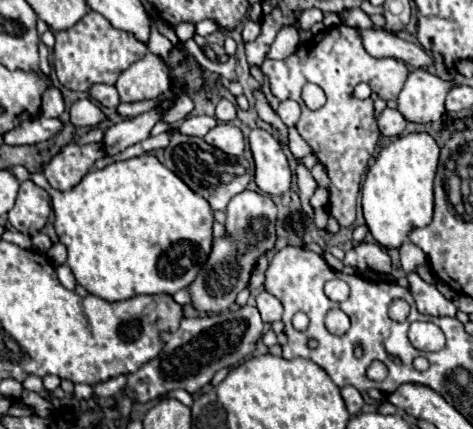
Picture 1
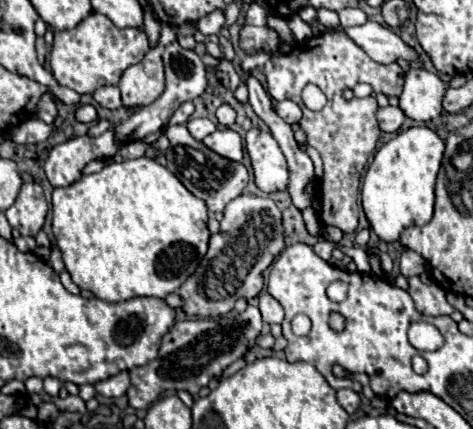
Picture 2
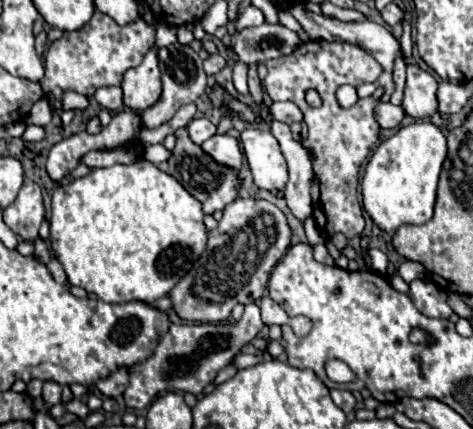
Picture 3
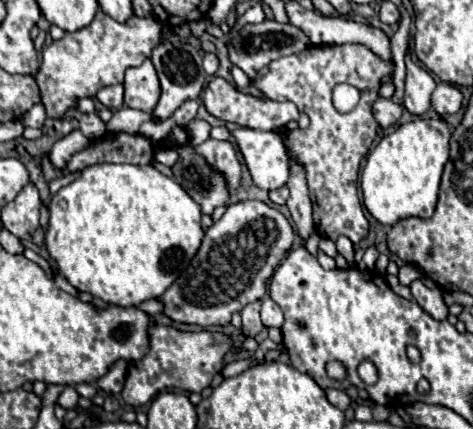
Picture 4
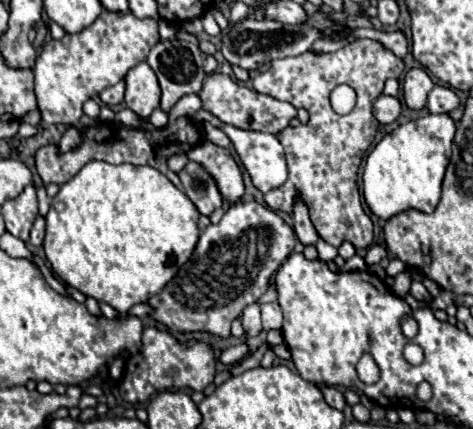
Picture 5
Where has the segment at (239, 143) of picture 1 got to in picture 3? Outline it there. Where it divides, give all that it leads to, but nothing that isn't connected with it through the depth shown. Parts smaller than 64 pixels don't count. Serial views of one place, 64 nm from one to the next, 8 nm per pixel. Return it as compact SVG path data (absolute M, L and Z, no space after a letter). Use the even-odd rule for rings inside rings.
M214 134L212 138L208 138L202 144L202 150L206 154L210 154L216 162L220 162L224 166L230 166L234 170L238 170L242 166L242 150L240 150L240 144L230 134Z

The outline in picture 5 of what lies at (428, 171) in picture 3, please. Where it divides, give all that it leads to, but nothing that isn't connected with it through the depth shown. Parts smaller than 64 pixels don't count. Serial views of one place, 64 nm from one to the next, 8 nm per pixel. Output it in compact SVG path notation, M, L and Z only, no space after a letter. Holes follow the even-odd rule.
M428 114L398 126L374 146L362 174L364 200L372 214L380 220L390 220L406 210L430 214L440 200L440 186L450 162L454 132L456 124L448 114Z

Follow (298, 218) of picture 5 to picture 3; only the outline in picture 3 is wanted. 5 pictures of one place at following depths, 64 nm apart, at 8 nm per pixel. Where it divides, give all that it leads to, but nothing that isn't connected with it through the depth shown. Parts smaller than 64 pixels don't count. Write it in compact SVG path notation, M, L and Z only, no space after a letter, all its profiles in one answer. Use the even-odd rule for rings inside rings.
M272 120L272 134L278 140L282 154L288 162L288 174L290 180L284 188L284 198L294 212L296 218L304 220L312 216L312 198L310 198L310 188L312 188L312 160L306 152L306 148L296 140L292 134L290 126L278 120Z

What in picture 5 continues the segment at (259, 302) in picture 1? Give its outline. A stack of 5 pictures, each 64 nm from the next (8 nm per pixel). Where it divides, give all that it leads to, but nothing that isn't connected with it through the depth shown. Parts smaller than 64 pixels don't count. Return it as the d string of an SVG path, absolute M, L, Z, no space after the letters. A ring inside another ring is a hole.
M276 302L262 304L262 326L266 332L272 328L282 328L282 312Z

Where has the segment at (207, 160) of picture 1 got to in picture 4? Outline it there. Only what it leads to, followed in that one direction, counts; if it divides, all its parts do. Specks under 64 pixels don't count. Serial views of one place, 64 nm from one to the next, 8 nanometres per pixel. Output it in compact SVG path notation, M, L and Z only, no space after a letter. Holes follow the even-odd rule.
M192 144L178 148L180 158L172 166L172 174L188 196L202 206L202 214L212 214L214 208L228 204L228 184L224 176L220 176L220 172L216 172L202 156L196 156L192 148Z

